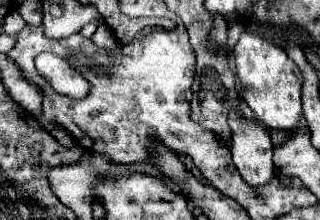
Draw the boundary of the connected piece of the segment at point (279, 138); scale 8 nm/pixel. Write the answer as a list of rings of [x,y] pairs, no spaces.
[[[268,128],[268,134],[272,138],[272,144],[274,146],[282,146],[286,140],[290,140],[294,136],[294,130],[274,130],[274,128]]]

